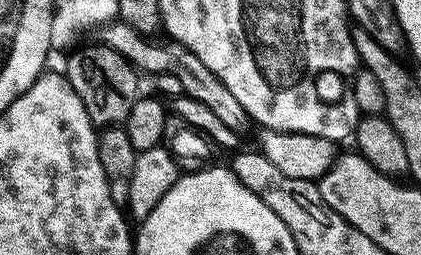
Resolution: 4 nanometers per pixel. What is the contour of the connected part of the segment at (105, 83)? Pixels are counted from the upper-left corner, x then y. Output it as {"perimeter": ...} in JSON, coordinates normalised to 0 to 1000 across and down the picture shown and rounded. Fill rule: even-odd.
{"perimeter":[[[226,184],[181,204],[164,227],[162,271],[157,271],[162,318],[166,337],[176,337],[185,384],[195,384],[195,416],[204,416],[204,447],[214,447],[221,490],[292,490],[335,373],[330,314],[335,302],[325,271],[268,188]]]}

